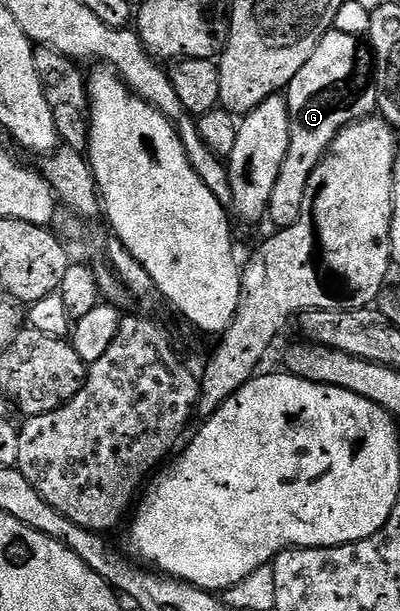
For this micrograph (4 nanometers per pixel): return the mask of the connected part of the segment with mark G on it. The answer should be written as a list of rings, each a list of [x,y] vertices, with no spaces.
[[[328,30],[315,52],[311,52],[307,64],[295,72],[295,80],[291,80],[283,97],[289,109],[289,147],[279,180],[275,180],[275,188],[271,188],[267,215],[268,221],[273,221],[277,228],[299,220],[307,180],[321,163],[335,136],[352,122],[360,122],[377,110],[375,59],[370,47],[360,37]]]

